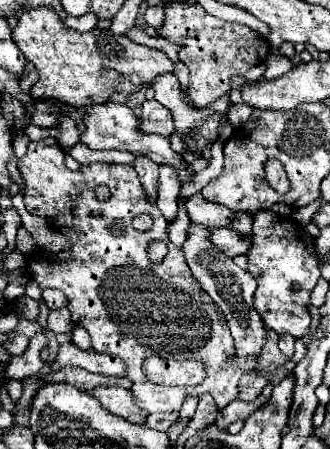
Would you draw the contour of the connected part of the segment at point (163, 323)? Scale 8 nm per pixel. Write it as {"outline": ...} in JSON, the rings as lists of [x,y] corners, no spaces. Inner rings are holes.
{"outline":[[[44,138],[38,142],[28,144],[28,152],[24,158],[18,160],[18,170],[24,180],[24,204],[26,210],[34,216],[42,216],[46,220],[52,220],[50,226],[64,234],[68,242],[72,244],[70,250],[64,252],[46,252],[38,250],[32,254],[26,254],[26,274],[38,286],[44,288],[56,288],[62,290],[68,296],[68,309],[72,314],[72,322],[76,326],[82,326],[88,330],[92,338],[92,348],[96,352],[120,356],[126,362],[126,378],[134,382],[132,394],[134,404],[146,412],[178,412],[184,404],[186,396],[202,396],[210,394],[218,408],[228,406],[232,400],[238,398],[238,384],[244,374],[250,374],[258,366],[258,358],[244,358],[240,360],[234,350],[234,340],[228,330],[228,322],[224,320],[224,314],[220,308],[216,308],[216,302],[196,284],[196,278],[192,276],[182,248],[174,246],[168,240],[166,226],[168,222],[154,204],[146,202],[146,194],[140,188],[140,180],[136,176],[136,170],[126,164],[84,164],[80,170],[68,170],[64,164],[64,150],[60,148],[56,138]],[[96,184],[106,184],[110,188],[108,202],[98,202],[94,196]],[[138,214],[150,214],[154,224],[146,232],[138,232],[132,228],[132,218]],[[122,222],[122,230],[114,230],[112,224]],[[154,240],[162,240],[168,246],[168,254],[162,258],[160,264],[154,264],[148,256],[148,246]],[[150,356],[166,356],[166,358],[178,358],[178,360],[198,360],[206,366],[206,382],[194,388],[166,388],[156,386],[144,378],[142,362]]]}

